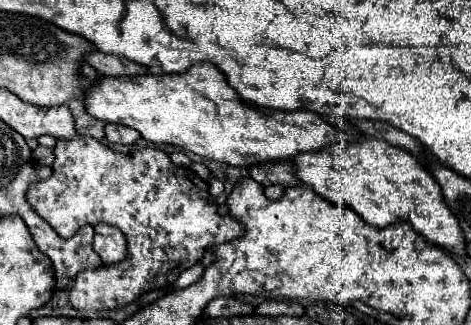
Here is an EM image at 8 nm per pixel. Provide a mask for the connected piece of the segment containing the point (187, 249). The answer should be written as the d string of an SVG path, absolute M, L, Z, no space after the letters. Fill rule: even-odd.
M73 137L57 139L53 175L45 181L37 181L27 191L29 205L61 235L71 237L83 225L113 225L127 239L127 261L123 265L102 264L97 269L86 269L75 277L71 289L71 305L79 309L115 309L135 301L139 295L167 287L179 273L201 261L203 253L215 243L223 243L243 235L243 227L231 217L217 215L217 203L207 191L207 183L189 167L175 167L167 153L147 147L131 157L109 149L93 137Z

